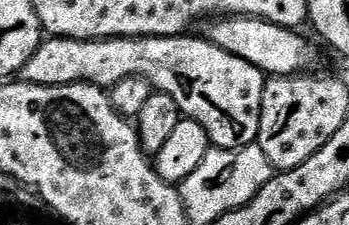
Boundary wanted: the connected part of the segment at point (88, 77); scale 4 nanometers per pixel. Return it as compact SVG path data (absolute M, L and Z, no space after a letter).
M179 36L177 38L93 38L92 40L80 40L79 38L56 38L47 37L36 48L36 52L32 52L30 59L22 65L20 74L27 82L31 82L34 86L71 86L72 84L88 83L89 86L100 86L109 88L116 85L120 80L125 78L143 78L150 82L151 87L159 94L167 94L172 96L172 100L176 100L178 111L183 116L196 120L196 124L200 124L200 128L204 128L204 132L208 132L211 143L220 150L246 150L253 147L258 141L258 133L260 132L260 112L262 111L262 97L264 96L264 88L266 87L267 75L258 70L252 64L248 64L248 60L240 60L240 56L232 56L228 52L224 52L213 42L202 38L190 38L191 36Z

